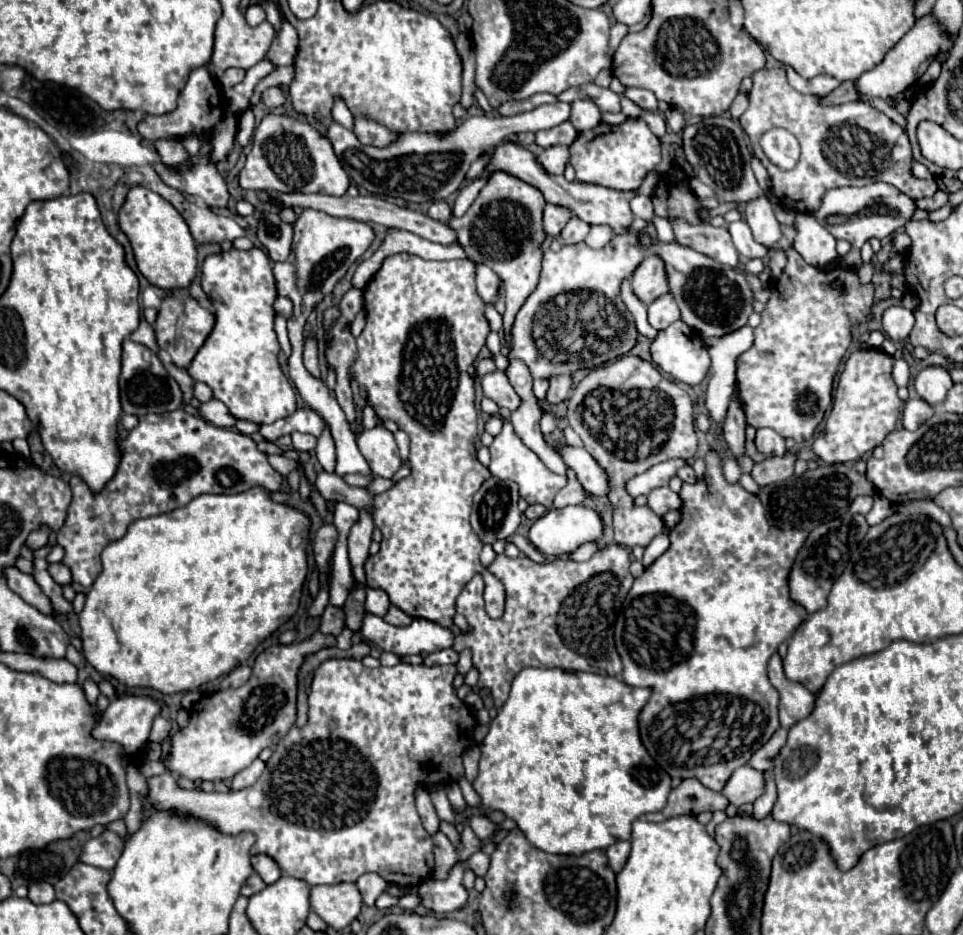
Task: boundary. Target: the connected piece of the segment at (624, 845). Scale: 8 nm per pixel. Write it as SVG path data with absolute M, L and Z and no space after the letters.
M618 840L616 844L612 844L606 854L608 854L608 860L610 860L610 866L614 872L620 872L622 866L626 864L626 858L628 858L628 852L630 852L630 842L628 840Z

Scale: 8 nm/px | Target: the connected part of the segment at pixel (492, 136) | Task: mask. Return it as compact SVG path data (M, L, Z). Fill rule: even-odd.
M554 102L542 104L530 112L522 112L516 116L468 116L460 126L442 134L420 134L420 132L404 132L394 144L386 148L364 146L358 142L354 132L342 128L338 122L328 126L326 138L330 140L342 168L356 182L356 186L366 188L370 194L380 196L398 196L408 202L436 202L448 198L456 192L470 168L470 164L488 148L500 144L504 138L510 138L518 132L538 132L546 128L554 128L566 122L570 116L570 104Z

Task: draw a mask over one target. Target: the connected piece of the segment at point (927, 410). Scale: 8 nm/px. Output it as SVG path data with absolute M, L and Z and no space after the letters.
M916 398L916 400L908 400L906 406L904 406L904 418L902 418L902 426L906 430L916 430L918 426L922 426L932 414L934 414L934 408L930 404L926 404L924 400Z

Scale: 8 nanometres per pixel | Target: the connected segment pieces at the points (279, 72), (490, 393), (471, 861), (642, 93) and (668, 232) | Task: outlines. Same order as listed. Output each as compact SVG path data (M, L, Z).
M286 66L286 68L274 68L268 76L264 76L264 78L256 84L254 94L252 94L250 102L248 102L248 106L252 108L254 104L258 104L262 92L264 92L266 88L270 88L270 86L288 86L290 80L292 80L292 76L294 76L294 68L292 68L292 66Z
M494 370L484 376L482 390L488 398L492 398L498 406L504 406L508 410L516 410L522 404L522 398L514 392L510 382L506 380L506 374L500 370Z
M476 852L464 862L464 866L468 870L472 870L476 876L484 876L488 872L488 866L490 866L490 856L484 852Z
M626 88L624 94L632 102L636 102L640 108L644 108L644 110L656 110L656 106L658 106L658 100L656 100L654 92L650 92L650 90L644 90L644 88Z
M650 216L648 220L654 222L656 234L658 234L658 238L660 238L662 242L674 242L674 232L672 232L672 226L670 226L668 220L662 220L662 218L658 218L658 216Z

